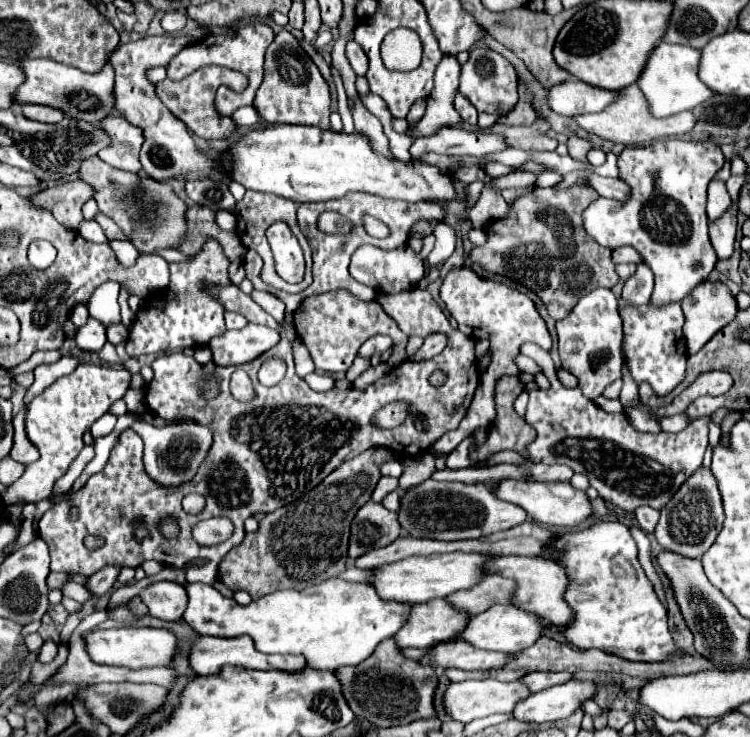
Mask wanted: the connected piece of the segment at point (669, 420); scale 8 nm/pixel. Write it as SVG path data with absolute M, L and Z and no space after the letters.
M674 415L674 417L662 417L660 423L662 431L680 431L688 425L688 419L684 415Z

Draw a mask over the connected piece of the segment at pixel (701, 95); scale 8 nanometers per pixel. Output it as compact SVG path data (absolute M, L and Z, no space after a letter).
M658 43L644 65L642 75L638 77L638 87L644 93L644 99L648 103L648 109L654 117L668 117L680 111L690 111L696 105L710 99L714 93L702 85L696 77L700 59L700 49L692 49L686 45L670 45L670 43Z

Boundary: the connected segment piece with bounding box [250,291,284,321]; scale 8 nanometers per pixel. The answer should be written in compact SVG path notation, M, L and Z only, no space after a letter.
M252 291L250 295L266 313L270 313L276 321L280 321L284 317L284 303L280 299L276 299L274 295L266 293L266 291Z

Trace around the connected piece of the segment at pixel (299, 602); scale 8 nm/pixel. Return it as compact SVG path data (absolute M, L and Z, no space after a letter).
M328 579L320 585L296 591L276 591L250 605L238 605L222 597L212 585L188 583L188 609L184 621L200 635L240 637L250 635L260 653L304 655L310 669L336 671L346 665L358 665L372 655L378 643L390 639L406 621L410 605L380 601L366 583L348 583Z

